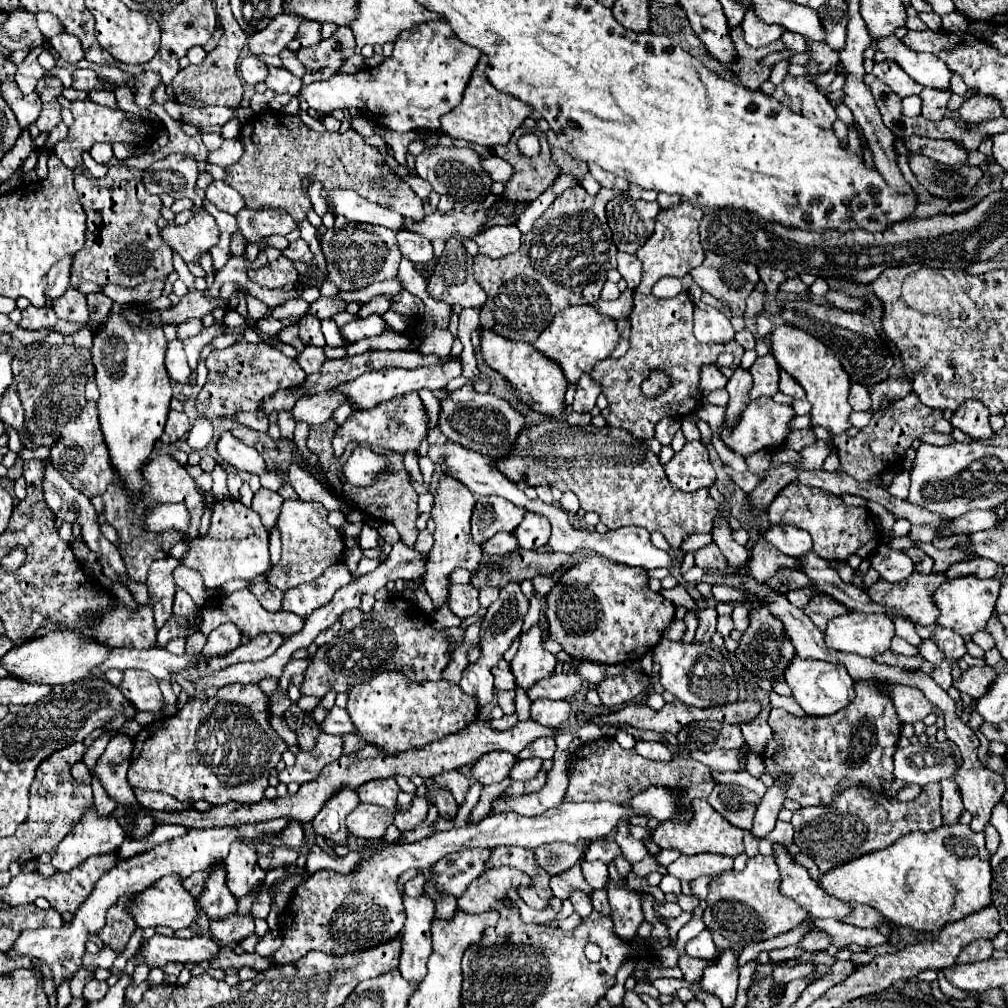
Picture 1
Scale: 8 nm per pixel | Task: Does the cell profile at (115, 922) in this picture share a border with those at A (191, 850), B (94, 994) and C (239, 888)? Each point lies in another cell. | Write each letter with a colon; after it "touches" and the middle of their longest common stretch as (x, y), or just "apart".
A: touches (111, 907)
B: apart
C: apart

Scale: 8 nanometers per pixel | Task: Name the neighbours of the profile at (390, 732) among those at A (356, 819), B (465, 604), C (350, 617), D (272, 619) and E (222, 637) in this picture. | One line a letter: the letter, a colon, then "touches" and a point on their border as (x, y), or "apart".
A: apart
B: apart
C: touches (397, 670)
D: apart
E: apart

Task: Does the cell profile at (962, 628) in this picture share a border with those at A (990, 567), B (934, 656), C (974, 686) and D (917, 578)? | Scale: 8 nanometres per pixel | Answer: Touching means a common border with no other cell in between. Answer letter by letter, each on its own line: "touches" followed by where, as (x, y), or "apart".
A: touches (970, 575)
B: apart
C: apart
D: touches (935, 602)

